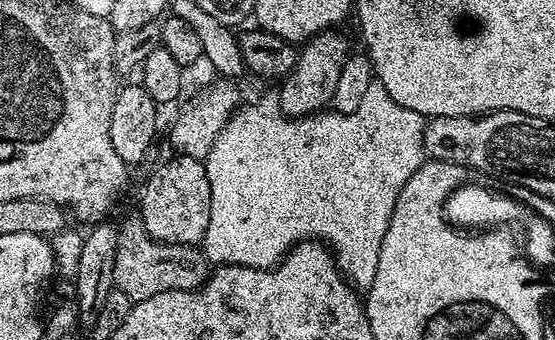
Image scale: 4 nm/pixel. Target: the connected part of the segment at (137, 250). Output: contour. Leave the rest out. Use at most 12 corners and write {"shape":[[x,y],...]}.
{"shape":[[118,224],[114,287],[132,302],[202,287],[208,261]]}

